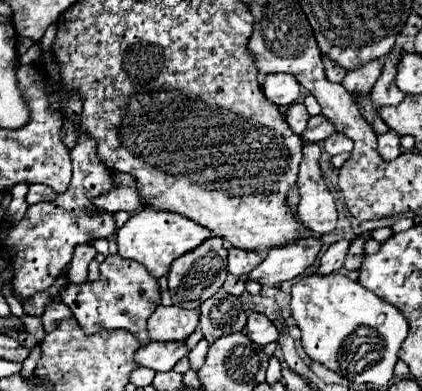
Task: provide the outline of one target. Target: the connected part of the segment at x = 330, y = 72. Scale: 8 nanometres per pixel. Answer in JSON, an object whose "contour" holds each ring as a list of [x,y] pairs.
{"contour":[[[323,55],[323,65],[325,65],[325,77],[329,81],[333,81],[333,83],[341,83],[343,81],[343,77],[345,77],[347,71],[343,71],[341,65],[337,65],[335,61],[331,61],[327,55]]]}

